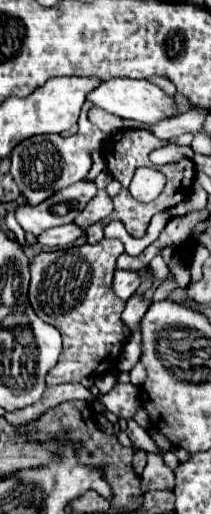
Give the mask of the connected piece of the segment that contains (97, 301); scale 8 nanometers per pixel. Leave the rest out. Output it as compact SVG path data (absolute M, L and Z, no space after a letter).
M101 239L99 243L85 243L81 247L71 247L69 251L53 251L53 253L39 253L31 265L31 285L29 285L29 303L33 311L47 323L55 325L63 335L63 351L57 365L47 373L47 385L71 383L81 381L83 377L95 377L117 369L121 351L129 341L129 329L125 327L121 313L125 303L113 293L113 273L117 257L125 253L125 247L119 239Z

